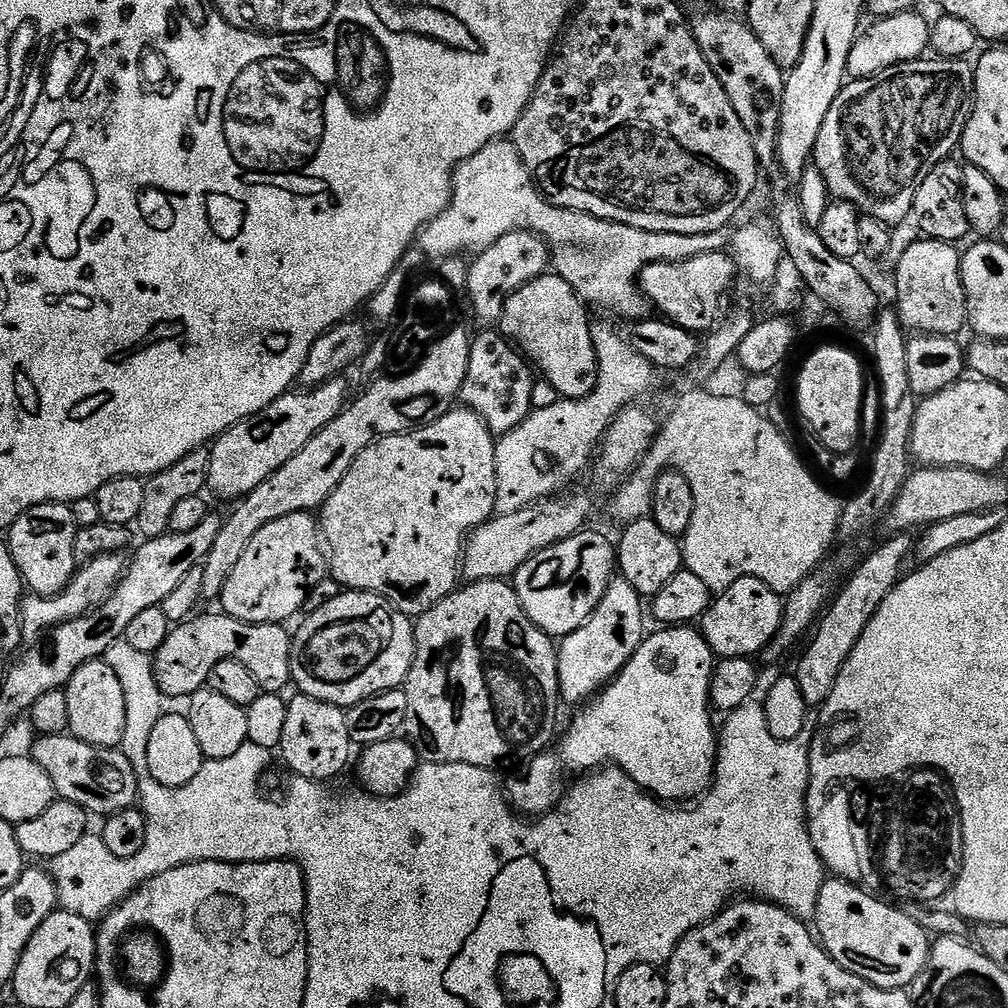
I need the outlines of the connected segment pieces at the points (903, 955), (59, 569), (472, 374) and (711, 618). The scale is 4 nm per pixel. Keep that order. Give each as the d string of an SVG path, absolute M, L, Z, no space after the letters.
M825 879L818 894L818 906L814 917L814 928L816 924L815 931L818 933L819 943L832 960L838 962L838 966L842 966L842 970L850 970L850 974L858 974L858 978L879 988L907 989L928 964L929 933L925 932L922 926L918 926L918 922L914 922L914 918L910 918L907 911L900 909L899 912L898 909L883 904L878 897L856 887L860 886L847 880Z
M39 504L26 510L6 532L6 543L20 571L23 587L37 596L56 596L75 574L78 561L74 538L78 529L66 504Z
M484 331L488 332L480 337L477 335L472 341L470 364L458 400L463 407L471 408L474 414L478 414L482 422L486 422L493 437L499 438L517 428L533 411L534 372L529 361L499 331Z
M747 576L746 578L738 578L738 582L734 582L734 586L730 586L713 599L710 607L704 611L702 631L706 642L717 657L725 660L738 658L739 656L756 658L759 657L759 652L763 648L767 649L772 640L775 639L782 624L783 617L784 600L782 599L781 593L770 590L770 586L766 586L766 582L762 582L753 576Z

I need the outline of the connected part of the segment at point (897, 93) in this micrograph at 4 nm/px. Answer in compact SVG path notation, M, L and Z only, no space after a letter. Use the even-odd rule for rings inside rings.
M921 58L898 63L876 76L849 79L834 98L834 106L826 113L826 122L818 130L818 142L812 151L814 166L822 174L829 197L845 200L857 212L873 216L895 226L912 216L912 207L925 172L934 170L960 147L966 122L972 113L976 91L976 74L967 59Z

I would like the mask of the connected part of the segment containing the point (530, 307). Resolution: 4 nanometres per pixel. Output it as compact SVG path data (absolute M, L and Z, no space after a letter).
M545 274L534 278L514 294L510 294L498 321L499 331L531 361L535 371L543 379L548 380L550 386L554 386L554 390L558 390L560 397L565 400L586 398L598 382L598 358L594 350L587 311L589 312L589 309L585 301L580 299L576 290L570 286L570 282L555 274Z

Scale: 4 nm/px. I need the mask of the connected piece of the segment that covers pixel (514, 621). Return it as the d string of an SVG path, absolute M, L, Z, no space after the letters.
M507 579L474 580L457 587L442 602L438 602L430 610L415 617L416 653L410 666L410 674L404 682L403 691L406 694L406 718L403 731L411 741L419 759L425 764L465 764L479 768L495 769L509 756L512 760L531 761L532 757L540 755L549 747L552 731L556 728L556 711L562 705L560 695L560 679L558 678L558 662L556 661L557 645L553 637L547 636L522 610L522 602L518 598L515 587Z

